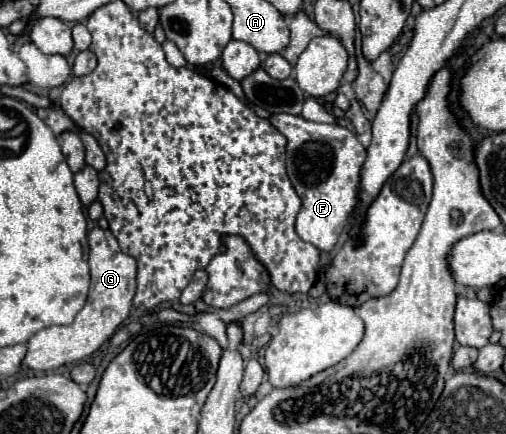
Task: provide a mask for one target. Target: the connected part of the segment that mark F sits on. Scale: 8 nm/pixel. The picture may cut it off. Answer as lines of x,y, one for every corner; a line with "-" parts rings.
288,113
272,115
270,123
288,139
286,169
298,197
302,199
302,207
296,217
296,233
320,251
332,251
338,237
348,227
352,209
358,203
356,189
366,149
356,139
356,133
340,125
314,123

